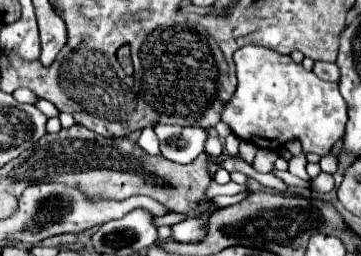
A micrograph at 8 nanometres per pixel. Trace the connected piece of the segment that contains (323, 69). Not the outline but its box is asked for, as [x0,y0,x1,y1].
[312,61,338,81]

